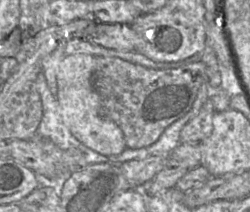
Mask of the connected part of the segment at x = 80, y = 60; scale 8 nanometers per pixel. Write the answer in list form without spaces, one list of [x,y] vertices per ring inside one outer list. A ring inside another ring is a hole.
[[[84,53],[66,55],[58,68],[55,96],[63,123],[76,139],[88,148],[104,155],[118,155],[127,147],[120,127],[111,119],[100,117],[101,98],[92,85],[95,56]]]

